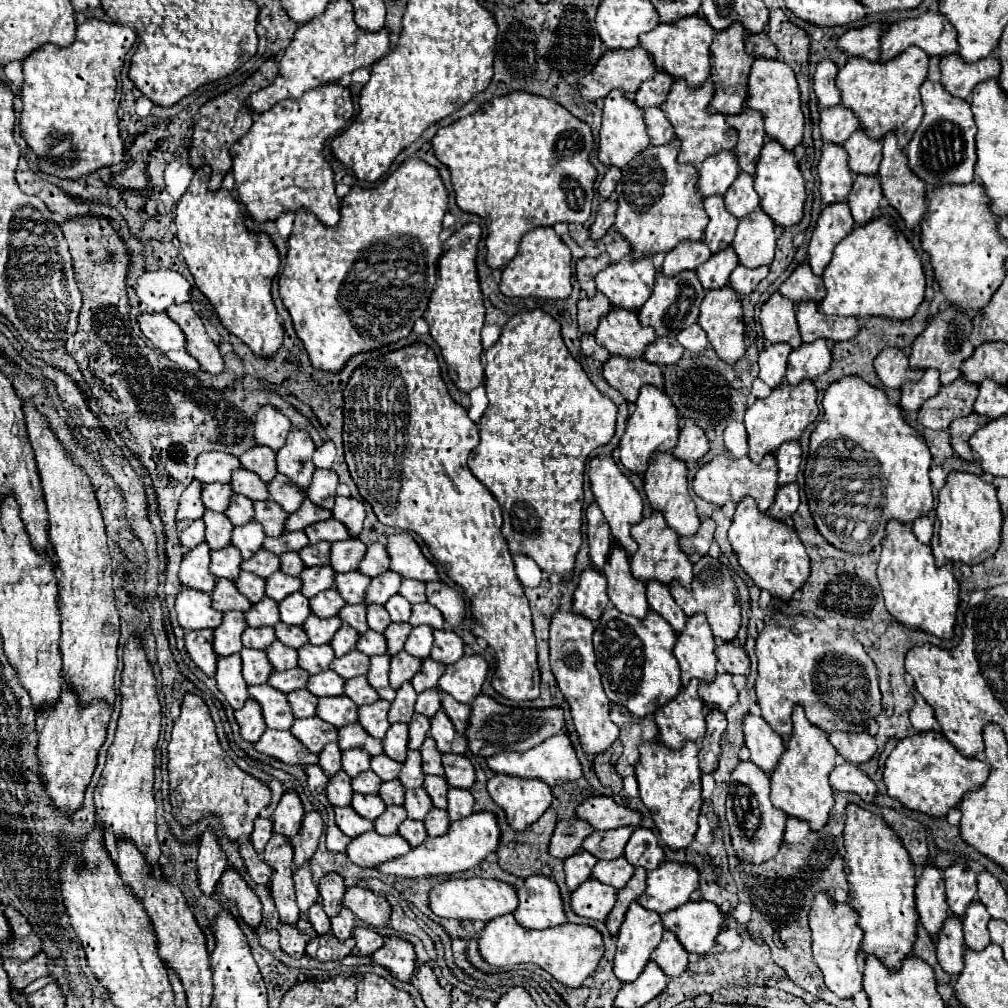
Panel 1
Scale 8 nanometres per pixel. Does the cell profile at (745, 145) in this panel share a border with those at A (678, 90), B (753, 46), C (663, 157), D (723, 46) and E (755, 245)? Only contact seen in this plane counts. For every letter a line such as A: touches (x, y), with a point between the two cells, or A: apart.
A: touches (733, 129)
B: apart
C: apart
D: touches (736, 113)
E: apart

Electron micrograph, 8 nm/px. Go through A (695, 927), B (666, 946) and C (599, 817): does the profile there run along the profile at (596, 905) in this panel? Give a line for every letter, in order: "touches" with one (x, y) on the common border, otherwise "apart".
A: apart
B: apart
C: apart

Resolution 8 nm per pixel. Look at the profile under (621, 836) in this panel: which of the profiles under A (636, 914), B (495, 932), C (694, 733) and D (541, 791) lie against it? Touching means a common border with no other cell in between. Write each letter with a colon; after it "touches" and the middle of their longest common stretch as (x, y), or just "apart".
A: apart
B: apart
C: apart
D: apart

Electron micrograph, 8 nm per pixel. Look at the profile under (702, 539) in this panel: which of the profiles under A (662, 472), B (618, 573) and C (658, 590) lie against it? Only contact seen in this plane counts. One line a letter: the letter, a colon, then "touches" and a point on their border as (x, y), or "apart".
A: touches (694, 533)
B: apart
C: apart

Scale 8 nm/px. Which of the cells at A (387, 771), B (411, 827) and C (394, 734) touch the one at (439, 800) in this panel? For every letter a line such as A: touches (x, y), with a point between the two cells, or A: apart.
A: apart
B: apart
C: apart

